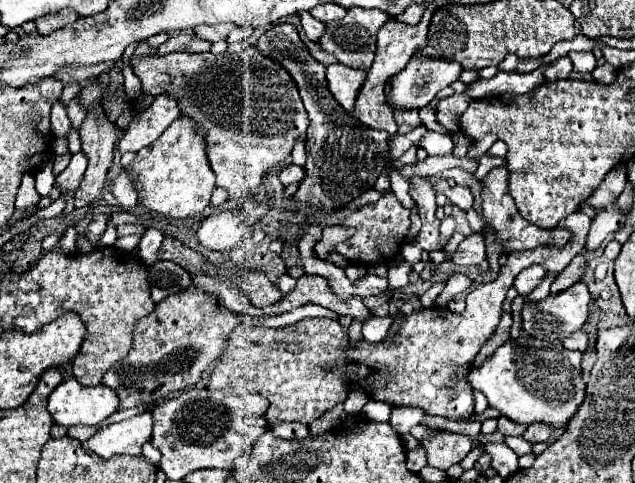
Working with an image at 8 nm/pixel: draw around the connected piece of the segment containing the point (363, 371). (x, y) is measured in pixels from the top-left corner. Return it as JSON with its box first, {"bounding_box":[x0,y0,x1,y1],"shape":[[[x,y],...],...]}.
{"bounding_box":[207,212,591,428],"shape":[[[575,212],[567,216],[563,222],[559,222],[559,226],[569,228],[573,232],[573,240],[567,246],[563,246],[561,250],[553,246],[539,246],[529,252],[511,254],[507,258],[507,264],[499,270],[499,276],[493,282],[473,288],[467,294],[467,308],[463,314],[455,314],[445,308],[421,308],[403,316],[401,310],[397,310],[395,314],[391,314],[391,318],[393,322],[399,322],[399,330],[395,334],[387,334],[387,338],[377,344],[369,344],[365,340],[353,344],[349,340],[349,330],[331,318],[305,318],[285,328],[265,328],[265,326],[255,326],[253,322],[241,322],[233,330],[233,334],[229,334],[223,354],[217,366],[213,368],[213,372],[209,374],[207,390],[233,390],[235,394],[259,394],[267,398],[269,428],[273,428],[279,422],[303,422],[309,426],[327,410],[345,402],[353,390],[363,390],[369,394],[371,400],[387,402],[389,406],[395,408],[411,406],[411,408],[421,408],[425,414],[443,416],[449,420],[465,420],[473,416],[473,406],[475,406],[473,390],[471,386],[467,386],[467,370],[475,360],[475,356],[479,354],[481,346],[495,332],[501,318],[501,304],[515,276],[531,264],[539,264],[547,272],[559,274],[585,248],[587,232],[591,226],[589,216],[585,216],[583,212]]]}

